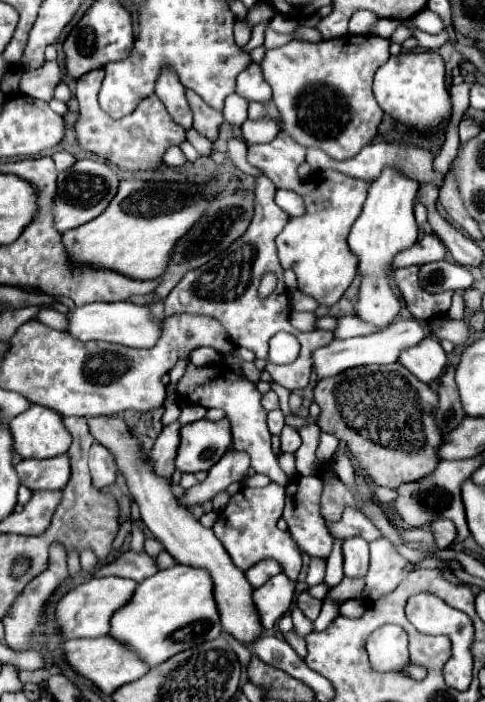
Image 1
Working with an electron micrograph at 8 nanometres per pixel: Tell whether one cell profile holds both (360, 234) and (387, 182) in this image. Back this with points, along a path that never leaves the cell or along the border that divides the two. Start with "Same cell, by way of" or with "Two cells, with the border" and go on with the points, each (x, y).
Same cell, by way of (371, 209)

